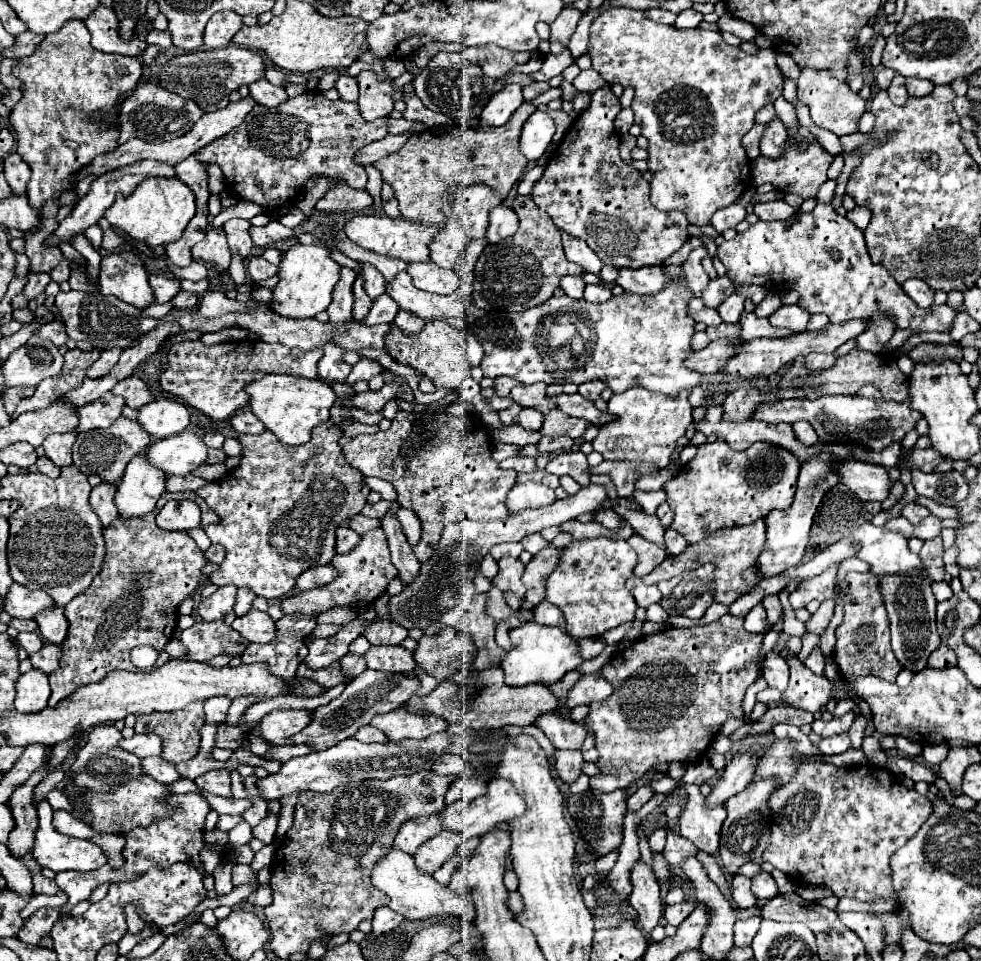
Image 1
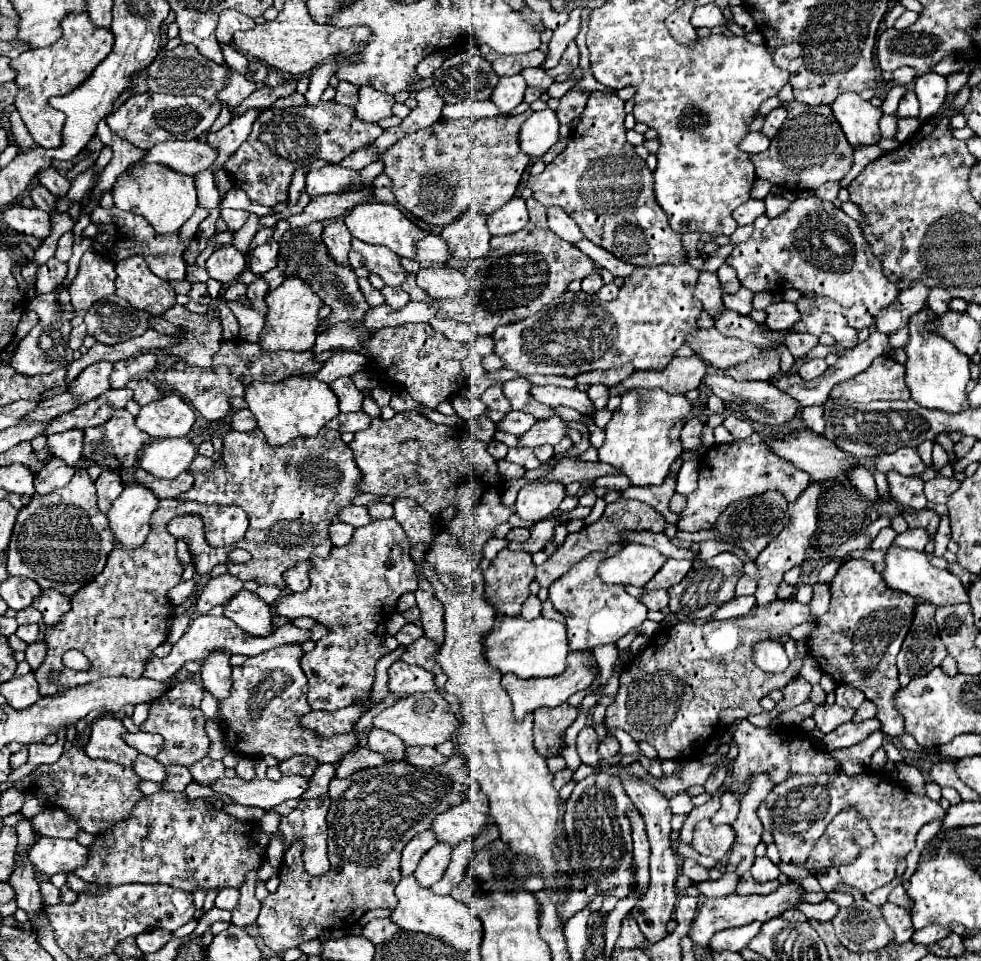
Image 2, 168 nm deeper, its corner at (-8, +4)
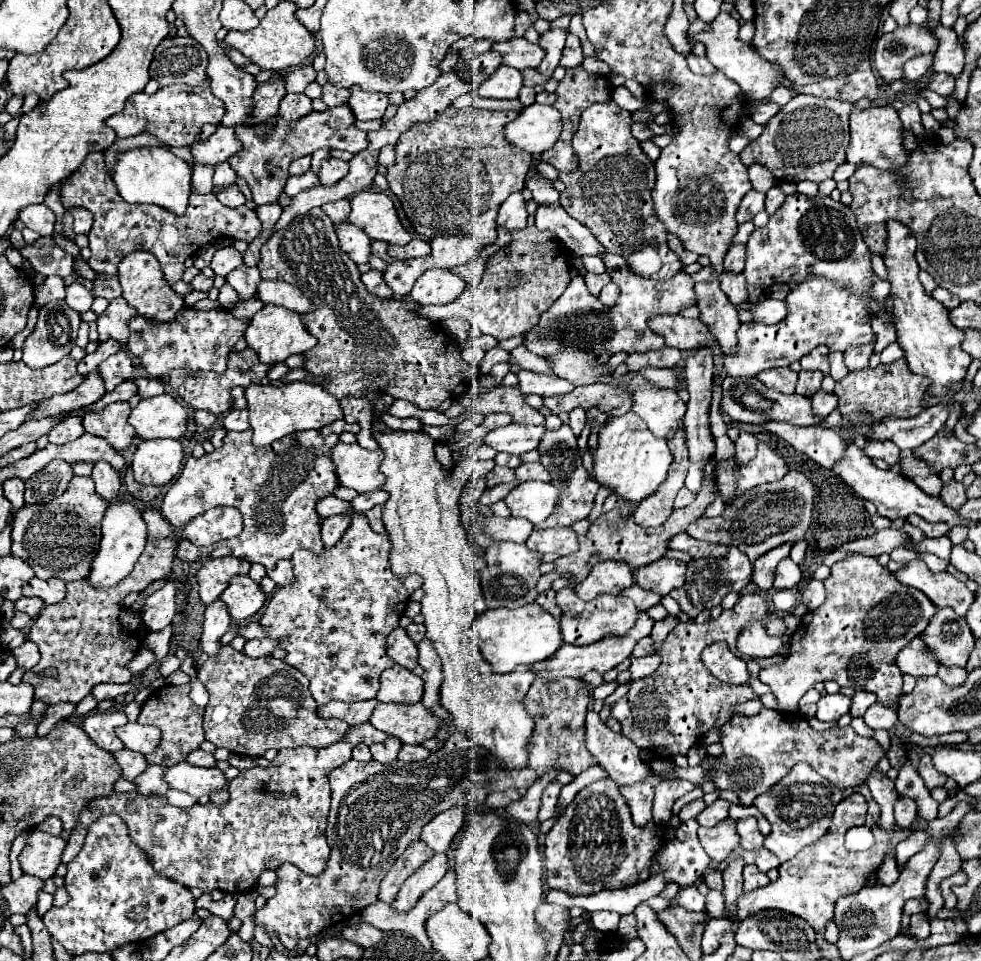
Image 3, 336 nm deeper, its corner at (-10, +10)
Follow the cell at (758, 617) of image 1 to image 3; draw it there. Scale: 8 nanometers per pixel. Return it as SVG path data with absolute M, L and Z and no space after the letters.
M783 543L783 545L779 545L779 547L763 553L763 555L755 561L755 565L753 565L753 581L757 583L759 589L763 589L763 591L769 591L769 589L771 589L775 569L777 569L777 565L779 565L781 559L789 557L791 547L793 547L793 543Z

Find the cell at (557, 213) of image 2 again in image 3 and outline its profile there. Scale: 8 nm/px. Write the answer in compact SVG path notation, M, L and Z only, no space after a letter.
M533 175L533 177L529 177L527 187L531 189L533 199L537 203L541 203L541 205L559 205L559 191L547 179Z

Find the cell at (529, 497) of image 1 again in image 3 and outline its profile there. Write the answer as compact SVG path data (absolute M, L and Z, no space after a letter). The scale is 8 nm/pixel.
M525 481L517 485L505 499L503 499L513 517L525 517L533 525L545 521L559 503L559 491L553 483L543 481Z

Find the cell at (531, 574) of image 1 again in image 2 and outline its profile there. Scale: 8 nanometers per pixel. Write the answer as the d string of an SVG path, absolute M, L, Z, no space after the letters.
M619 499L617 503L609 503L605 513L601 515L599 521L587 525L583 531L579 533L573 533L573 535L567 535L565 543L543 563L537 567L537 581L541 587L549 587L553 581L557 581L559 577L565 575L565 571L575 565L577 561L585 559L587 555L591 553L597 553L597 551L605 551L609 549L609 545L615 545L615 543L623 543L623 531L653 531L653 533L661 533L665 531L665 517L661 519L661 513L657 513L651 505L647 503L641 503L641 501L633 501L633 499Z

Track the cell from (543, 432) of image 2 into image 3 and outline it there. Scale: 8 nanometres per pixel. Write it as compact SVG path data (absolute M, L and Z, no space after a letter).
M511 423L507 427L499 427L489 431L483 437L483 443L495 447L497 451L523 455L531 449L537 449L541 443L541 437L545 435L545 425L519 425Z

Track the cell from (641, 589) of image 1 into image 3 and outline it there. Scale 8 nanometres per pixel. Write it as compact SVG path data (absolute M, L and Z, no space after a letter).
M633 585L633 587L627 589L627 597L631 597L635 601L635 605L637 605L639 611L647 611L649 607L653 607L653 605L657 605L661 601L661 595L659 593L639 589L637 585Z

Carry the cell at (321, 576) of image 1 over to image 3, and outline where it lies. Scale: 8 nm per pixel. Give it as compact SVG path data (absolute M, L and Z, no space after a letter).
M283 559L273 571L269 571L267 573L279 587L281 585L291 585L291 583L295 583L295 573L293 573L293 565L291 565L291 561L287 561L287 559Z

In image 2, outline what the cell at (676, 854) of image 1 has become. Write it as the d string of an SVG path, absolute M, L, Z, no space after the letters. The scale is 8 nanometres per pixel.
M685 859L681 869L683 869L683 875L687 875L689 879L693 879L693 883L709 881L709 871L705 867L701 867L699 863L695 863L693 859Z

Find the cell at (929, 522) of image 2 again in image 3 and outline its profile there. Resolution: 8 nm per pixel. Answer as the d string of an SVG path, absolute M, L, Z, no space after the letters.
M909 515L907 521L909 521L913 527L921 529L927 537L943 537L943 535L947 535L947 531L949 531L947 523L929 523L929 521L925 521L925 519L919 519L919 515Z

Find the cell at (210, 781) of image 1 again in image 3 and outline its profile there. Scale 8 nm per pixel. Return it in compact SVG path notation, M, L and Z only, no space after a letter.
M193 751L189 757L187 757L187 761L191 763L191 765L197 765L197 767L215 767L217 765L217 759L213 757L213 753L205 753L205 751Z

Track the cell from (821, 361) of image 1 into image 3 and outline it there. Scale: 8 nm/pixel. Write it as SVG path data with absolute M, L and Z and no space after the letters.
M801 371L795 393L805 395L805 397L811 397L815 391L819 391L821 379L823 379L823 373L821 371Z

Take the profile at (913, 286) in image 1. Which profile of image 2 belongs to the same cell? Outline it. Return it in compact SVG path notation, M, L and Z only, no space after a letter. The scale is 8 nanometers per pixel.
M935 287L935 289L931 289L931 293L929 293L927 307L929 307L933 313L941 315L941 313L945 313L945 311L949 309L949 301L951 301L951 299L953 299L953 297L951 297L945 289Z

